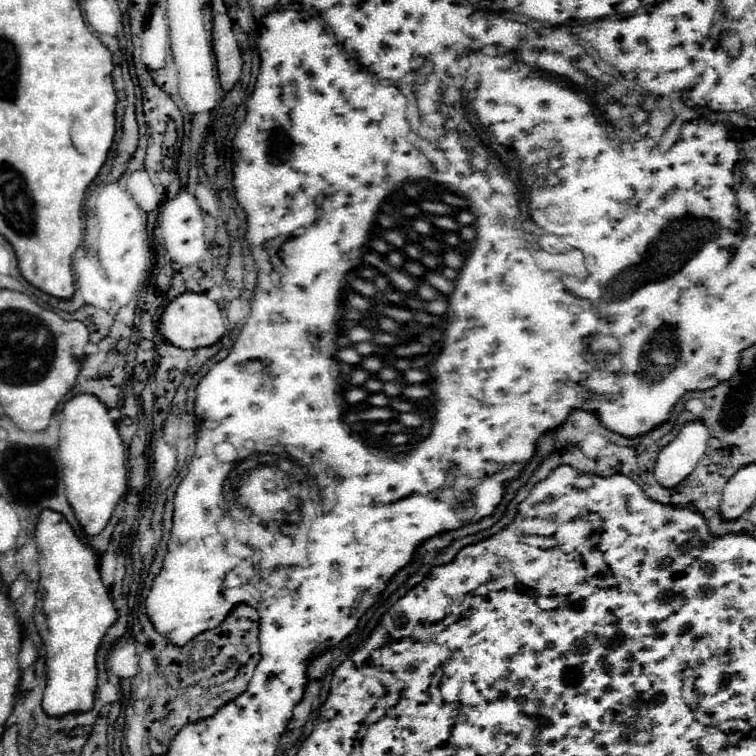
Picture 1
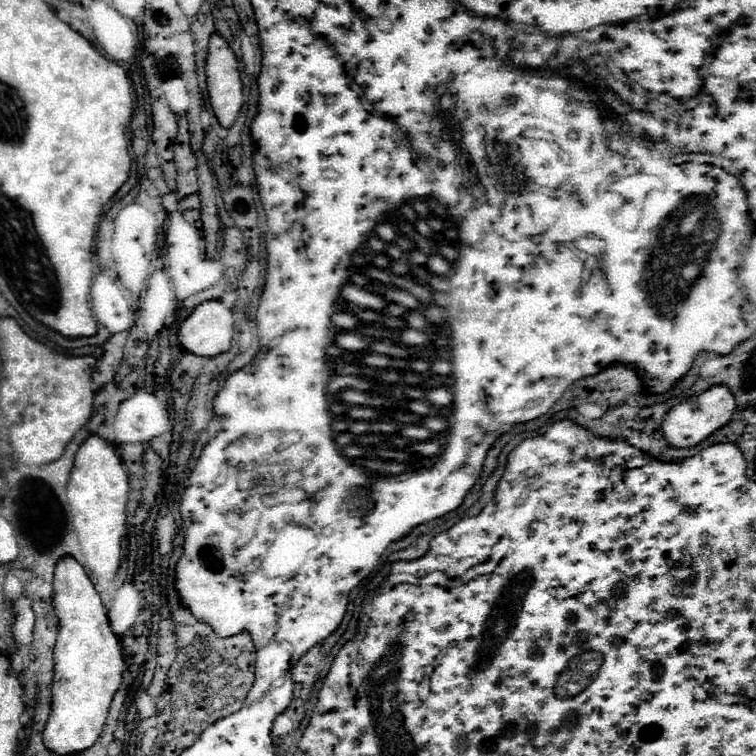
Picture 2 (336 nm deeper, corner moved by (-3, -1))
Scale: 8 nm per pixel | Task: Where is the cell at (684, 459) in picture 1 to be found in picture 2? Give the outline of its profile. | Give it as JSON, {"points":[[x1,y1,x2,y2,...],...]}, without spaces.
{"points":[[711,387,701,395,695,395,683,403,679,403,677,407,673,407,665,419,663,419,663,437,667,439,667,443,675,449,685,449,685,447,695,447,701,441,705,441,709,435,713,435,715,431,719,431,721,427,725,427,731,421,737,411,733,395,729,393,727,387]]}

